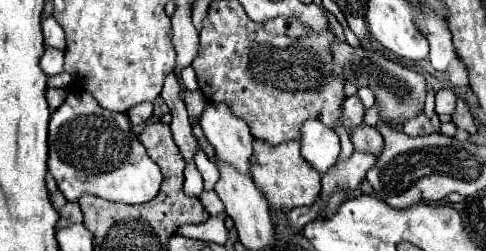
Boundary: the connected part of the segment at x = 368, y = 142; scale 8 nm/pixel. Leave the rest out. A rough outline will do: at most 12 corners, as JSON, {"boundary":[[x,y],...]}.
{"boundary":[[358,125],[350,133],[354,149],[380,153],[382,135],[376,127]]}

